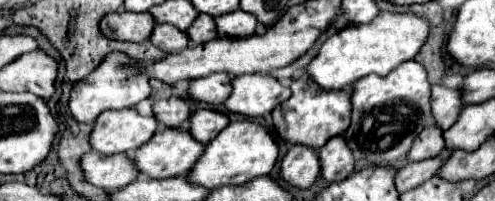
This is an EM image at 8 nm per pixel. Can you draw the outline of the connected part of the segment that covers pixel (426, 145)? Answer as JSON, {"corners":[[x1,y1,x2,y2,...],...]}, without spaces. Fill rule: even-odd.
{"corners":[[428,126,414,140,414,144,408,152,408,160,418,162,418,160,434,158,434,156,440,156,442,150,444,150,442,148,442,130,434,128,434,126]]}

